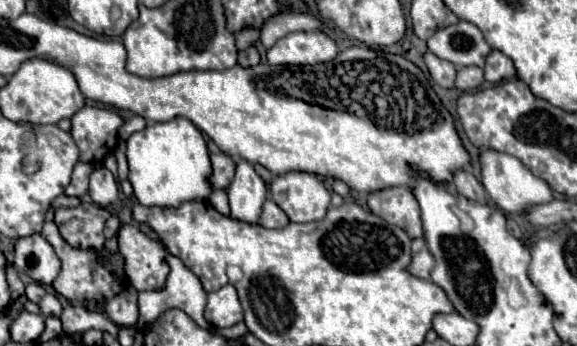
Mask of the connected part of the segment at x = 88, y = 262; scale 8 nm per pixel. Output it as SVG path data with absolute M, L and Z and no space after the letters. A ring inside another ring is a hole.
M46 222L42 228L42 236L54 246L54 252L58 254L60 262L62 262L62 270L58 274L58 278L52 282L54 290L58 294L62 294L68 300L100 300L100 298L112 298L114 294L118 294L124 288L124 280L122 280L122 260L120 256L104 256L96 260L94 254L90 254L90 250L74 250L58 232L54 222ZM112 272L116 274L116 278L112 276Z

